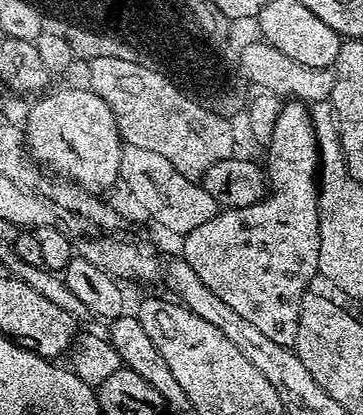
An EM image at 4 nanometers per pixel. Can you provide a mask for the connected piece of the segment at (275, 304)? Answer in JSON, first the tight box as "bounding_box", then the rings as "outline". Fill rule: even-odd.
{"bounding_box":[181,100,321,347],"outline":[[[298,100],[284,101],[279,107],[279,115],[273,124],[273,132],[266,146],[265,178],[269,183],[267,197],[262,198],[257,204],[245,208],[237,208],[236,210],[220,209],[219,214],[213,216],[213,220],[193,228],[193,232],[182,235],[183,250],[181,250],[181,257],[189,264],[189,268],[193,268],[193,272],[197,272],[201,284],[205,284],[205,288],[209,288],[209,292],[213,292],[220,300],[225,300],[225,304],[229,304],[229,308],[233,308],[233,312],[240,314],[241,320],[249,320],[249,324],[253,324],[262,334],[269,336],[269,340],[273,340],[282,346],[294,347],[297,340],[297,320],[301,312],[301,300],[303,295],[308,293],[310,286],[307,285],[319,274],[319,176],[321,167],[319,164],[319,145],[315,139],[315,129],[311,123],[310,109]]]}

